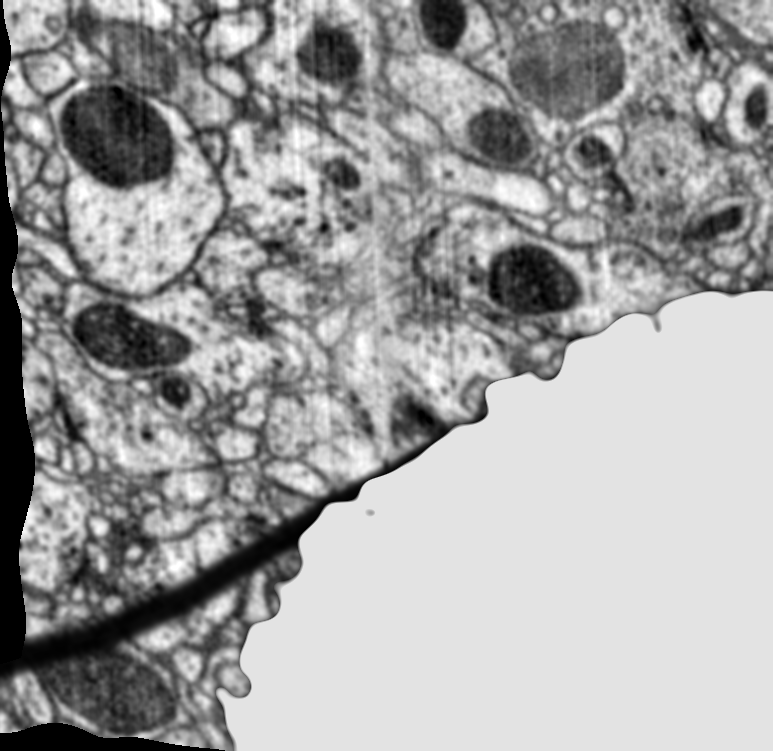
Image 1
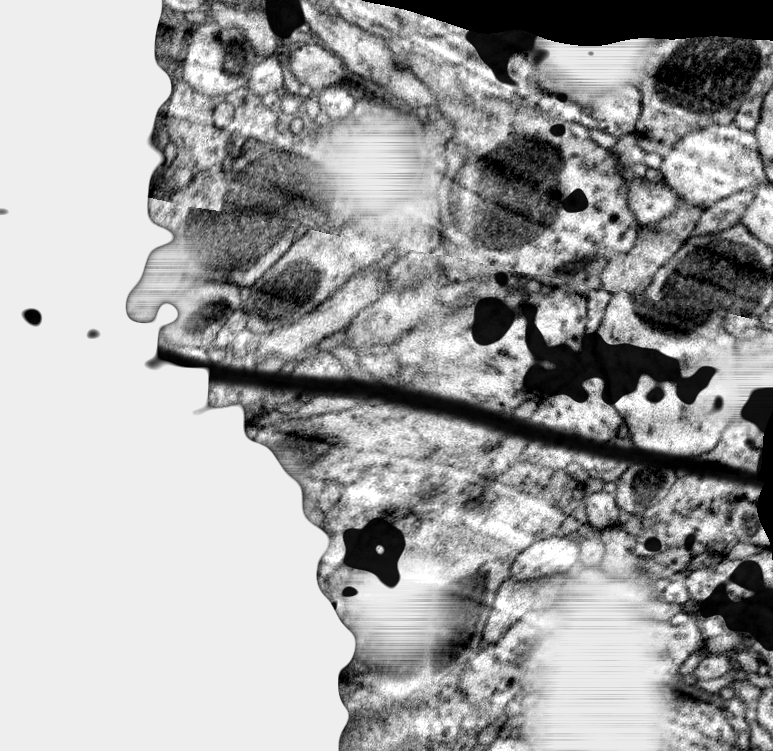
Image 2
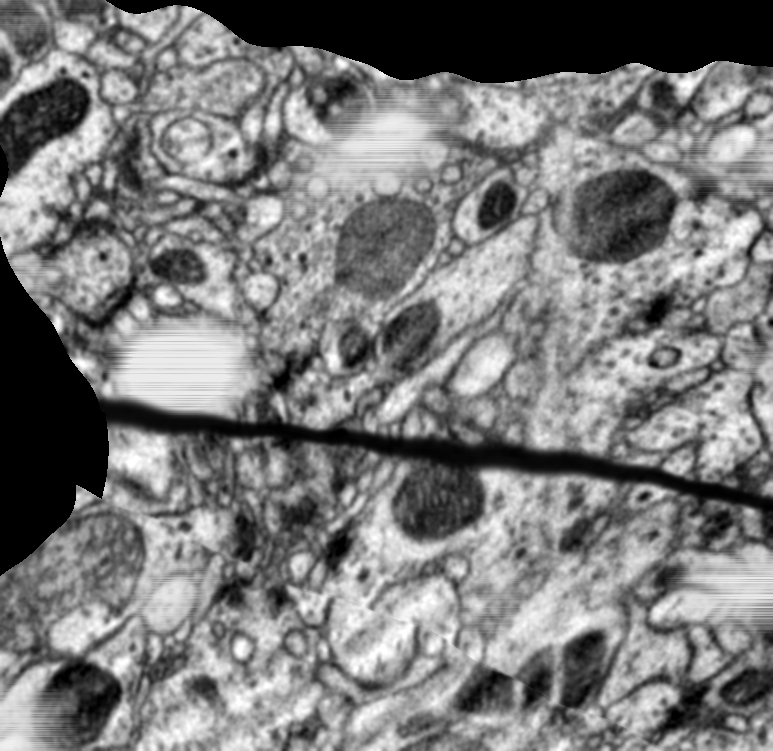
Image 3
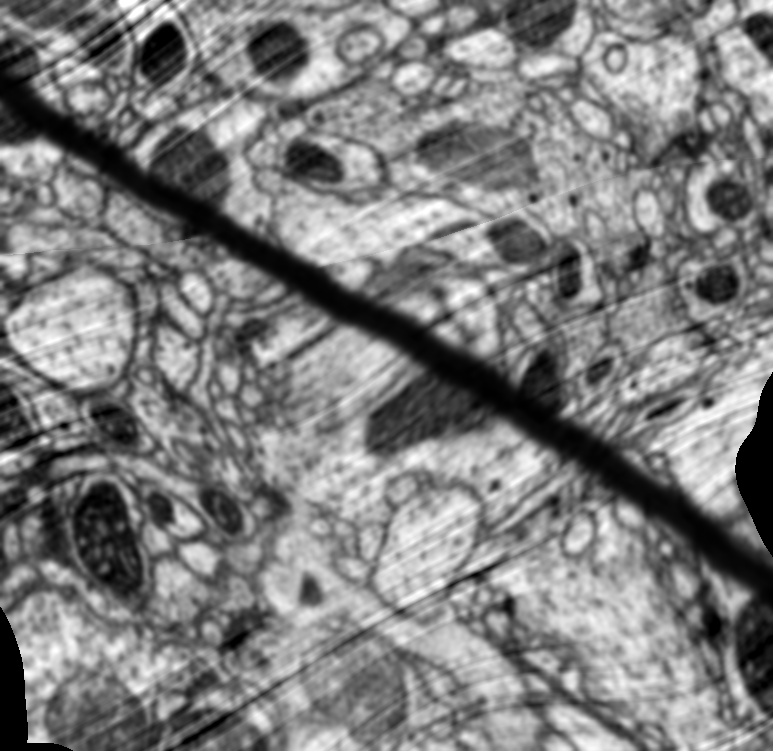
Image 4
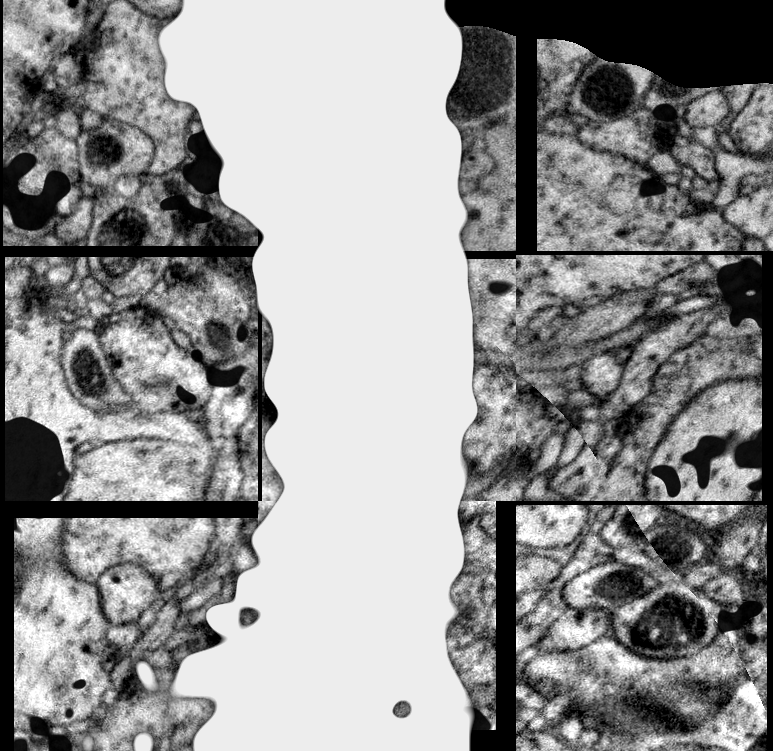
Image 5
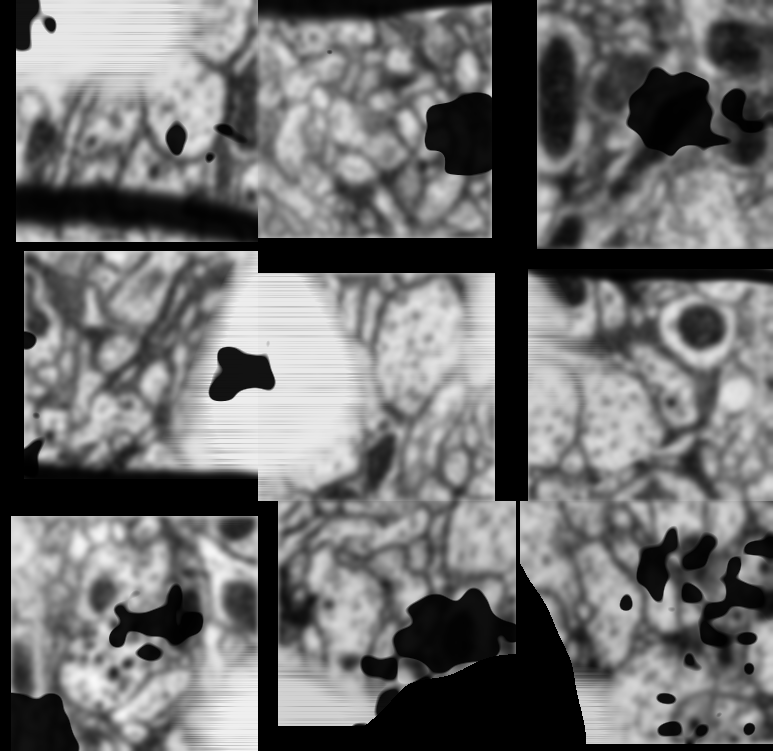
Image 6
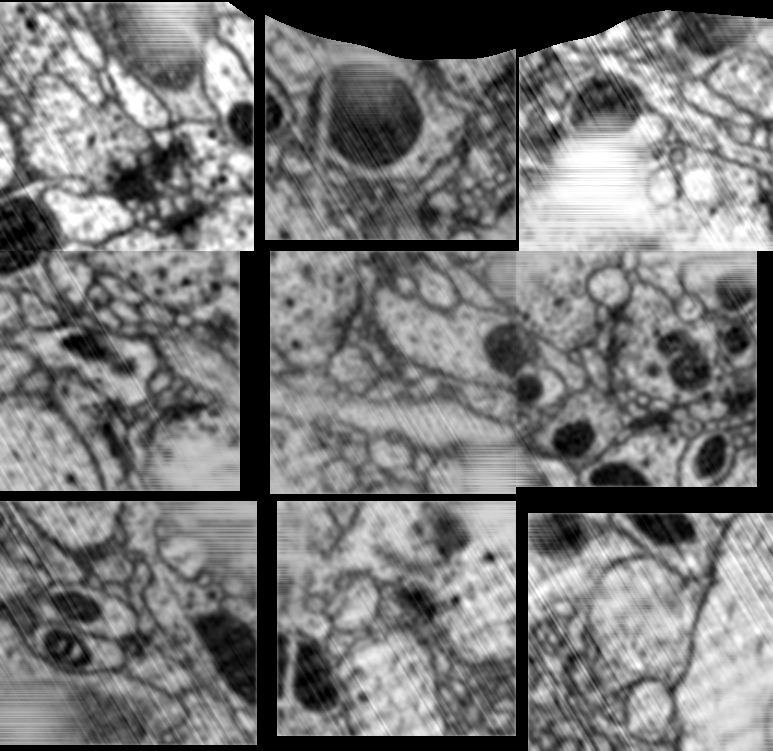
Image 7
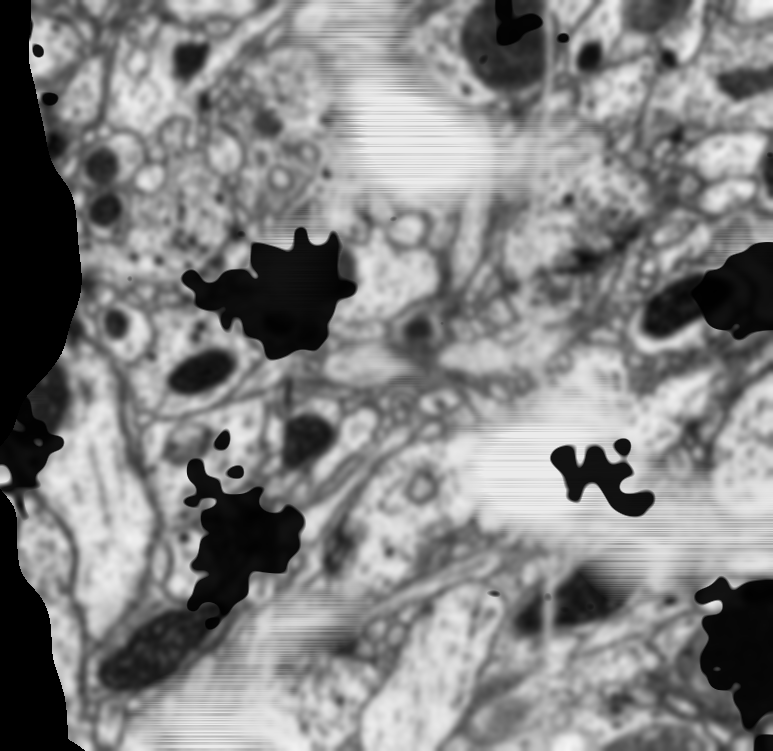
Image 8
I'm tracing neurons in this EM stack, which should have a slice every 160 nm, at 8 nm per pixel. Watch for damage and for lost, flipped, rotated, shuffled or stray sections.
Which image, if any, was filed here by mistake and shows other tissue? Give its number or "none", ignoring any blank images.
6

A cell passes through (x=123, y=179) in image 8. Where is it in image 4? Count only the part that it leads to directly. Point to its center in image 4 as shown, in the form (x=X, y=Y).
(x=718, y=195)

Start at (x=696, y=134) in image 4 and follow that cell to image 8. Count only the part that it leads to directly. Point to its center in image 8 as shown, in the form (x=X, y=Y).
(x=152, y=72)

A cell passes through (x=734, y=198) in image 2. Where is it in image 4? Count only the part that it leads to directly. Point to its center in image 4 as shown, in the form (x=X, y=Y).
(x=82, y=198)

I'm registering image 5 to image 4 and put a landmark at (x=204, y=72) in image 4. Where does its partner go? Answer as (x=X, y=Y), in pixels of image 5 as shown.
(x=566, y=94)

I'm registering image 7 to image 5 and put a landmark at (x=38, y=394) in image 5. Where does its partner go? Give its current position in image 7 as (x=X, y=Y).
(x=756, y=530)

